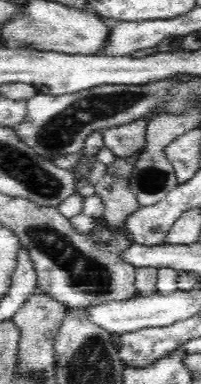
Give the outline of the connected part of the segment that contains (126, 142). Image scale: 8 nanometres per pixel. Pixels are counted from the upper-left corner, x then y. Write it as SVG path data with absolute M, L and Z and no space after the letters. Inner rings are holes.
M140 116L131 122L102 130L105 148L112 151L115 157L132 157L140 153L146 145L148 122L146 116Z

